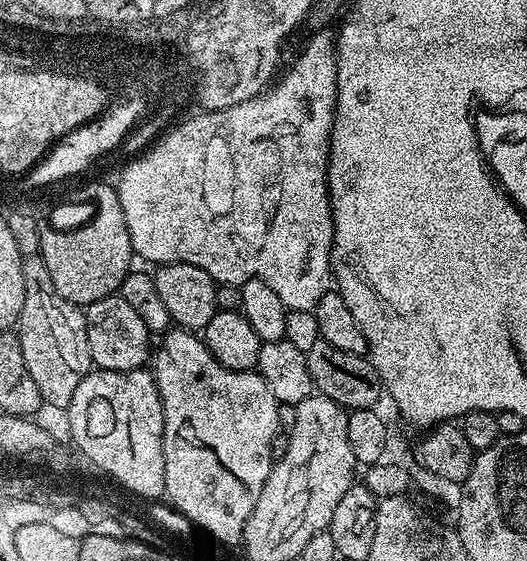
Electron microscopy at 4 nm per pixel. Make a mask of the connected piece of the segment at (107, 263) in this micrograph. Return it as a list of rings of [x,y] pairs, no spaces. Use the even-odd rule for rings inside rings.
[[[108,185],[100,191],[100,201],[95,204],[96,215],[84,227],[71,231],[56,231],[55,228],[44,225],[40,229],[40,253],[46,261],[46,269],[50,273],[50,281],[54,281],[54,289],[66,297],[66,301],[75,303],[84,309],[96,301],[101,301],[108,295],[115,295],[120,290],[122,281],[128,272],[133,270],[134,252],[130,233],[126,229],[126,217],[122,217],[122,205],[116,196],[115,186]]]

